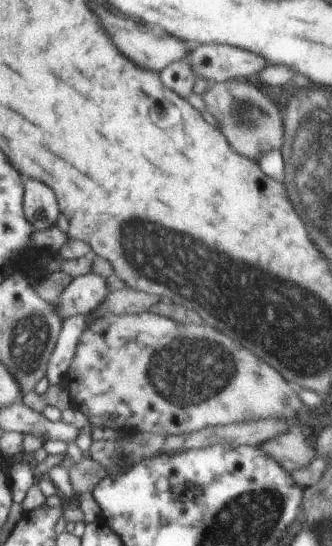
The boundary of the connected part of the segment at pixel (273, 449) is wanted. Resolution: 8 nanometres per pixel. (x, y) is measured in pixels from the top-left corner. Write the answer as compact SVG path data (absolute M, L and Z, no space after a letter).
M295 431L275 435L259 445L260 449L271 457L286 472L307 466L314 455L314 449L307 448L302 436Z

